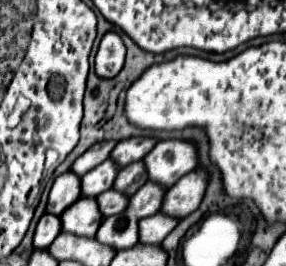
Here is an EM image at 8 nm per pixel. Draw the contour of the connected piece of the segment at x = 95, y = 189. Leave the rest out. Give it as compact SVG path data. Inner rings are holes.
M106 159L80 179L80 197L98 197L102 191L108 191L112 187L116 173L118 167Z

